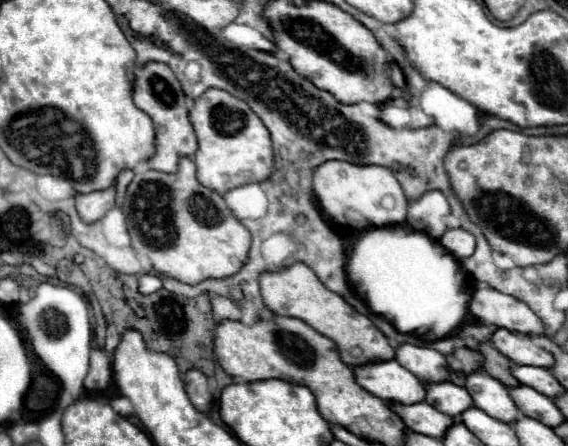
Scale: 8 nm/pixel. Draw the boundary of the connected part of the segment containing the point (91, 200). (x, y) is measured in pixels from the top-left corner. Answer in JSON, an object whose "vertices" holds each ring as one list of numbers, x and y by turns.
{"vertices":[[114,185,106,191,76,195,76,211,78,211,80,219,84,223,94,223,94,221,102,219,102,215,114,207,114,195,116,195]]}

